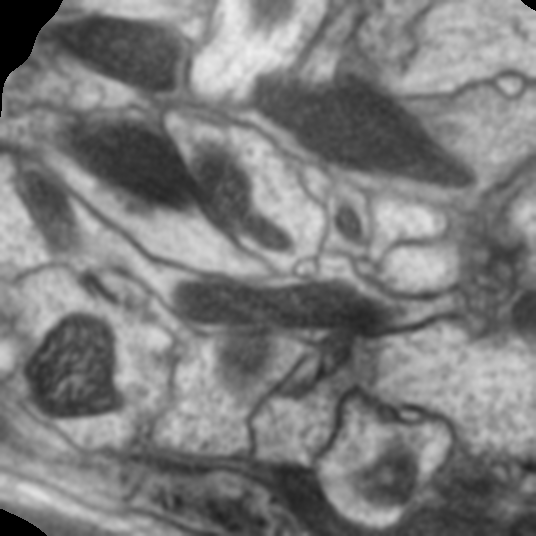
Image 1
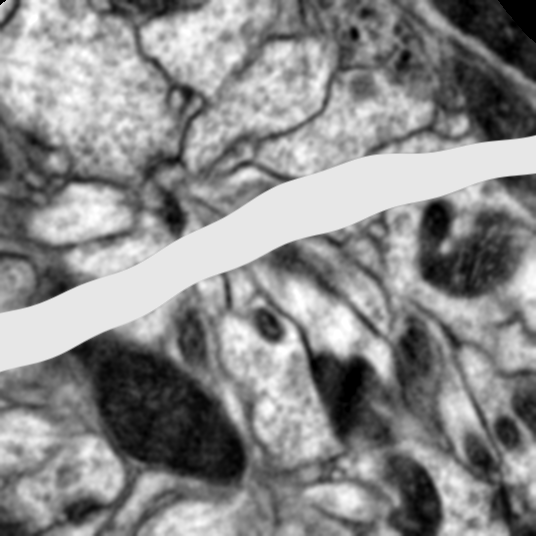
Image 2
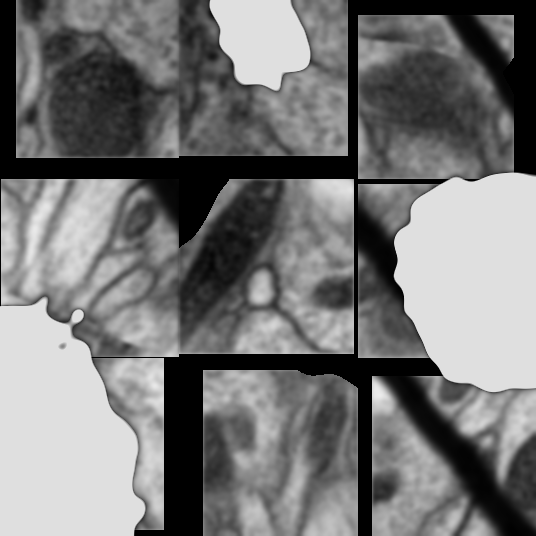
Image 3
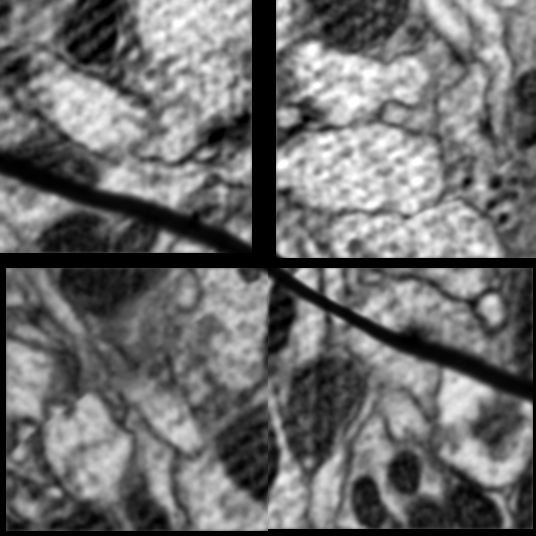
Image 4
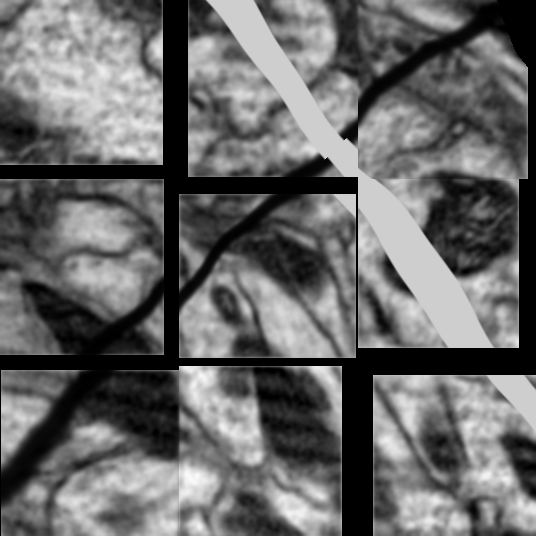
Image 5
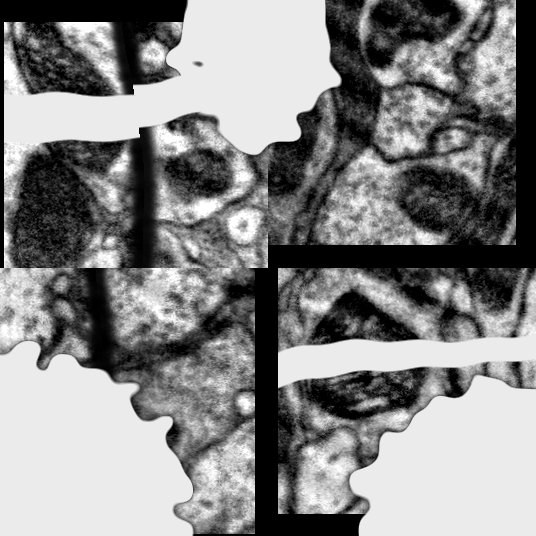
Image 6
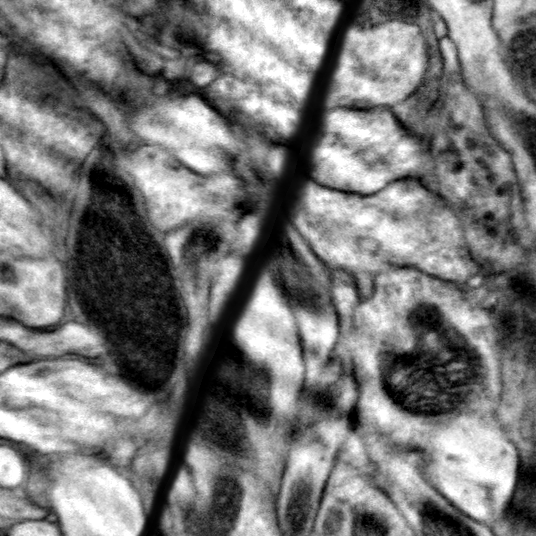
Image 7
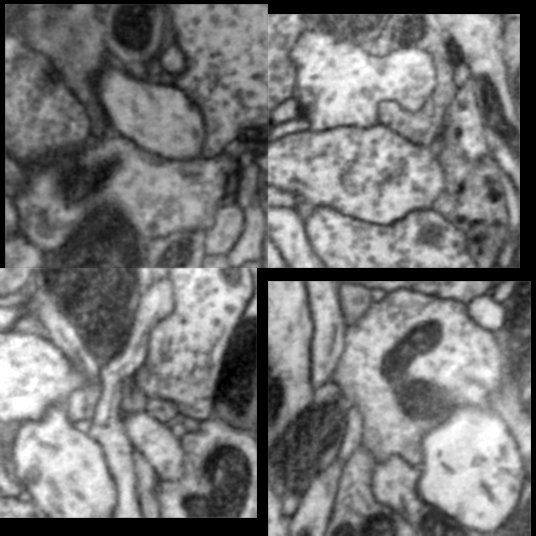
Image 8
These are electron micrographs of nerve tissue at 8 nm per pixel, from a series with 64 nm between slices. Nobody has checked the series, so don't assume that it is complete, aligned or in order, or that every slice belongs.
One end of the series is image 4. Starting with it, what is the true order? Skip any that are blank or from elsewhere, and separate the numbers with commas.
4, 3, 8, 2, 7, 5, 1, 6

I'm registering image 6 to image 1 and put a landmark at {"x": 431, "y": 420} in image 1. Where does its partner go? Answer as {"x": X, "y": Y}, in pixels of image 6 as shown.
{"x": 485, "y": 10}

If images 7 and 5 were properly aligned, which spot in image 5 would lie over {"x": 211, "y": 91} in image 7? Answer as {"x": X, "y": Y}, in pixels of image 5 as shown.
{"x": 66, "y": 185}

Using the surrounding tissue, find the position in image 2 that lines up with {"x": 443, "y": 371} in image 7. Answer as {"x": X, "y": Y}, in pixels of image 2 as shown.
{"x": 486, "y": 241}

